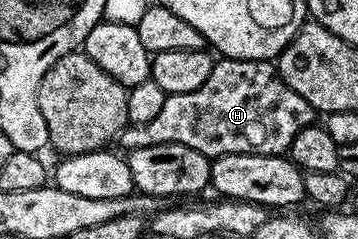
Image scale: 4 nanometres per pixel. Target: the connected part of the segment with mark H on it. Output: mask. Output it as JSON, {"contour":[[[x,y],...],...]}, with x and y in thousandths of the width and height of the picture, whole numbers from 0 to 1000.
{"contour":[[[623,243],[592,264],[575,343],[545,385],[483,385],[469,397],[461,444],[430,485],[358,515],[332,556],[327,603],[344,628],[402,619],[430,603],[503,603],[570,636],[581,661],[628,644],[729,644],[788,653],[804,632],[841,540],[883,515],[885,473],[872,435],[852,427],[830,377],[804,360],[782,318],[777,280],[757,251],[651,251]]]}

